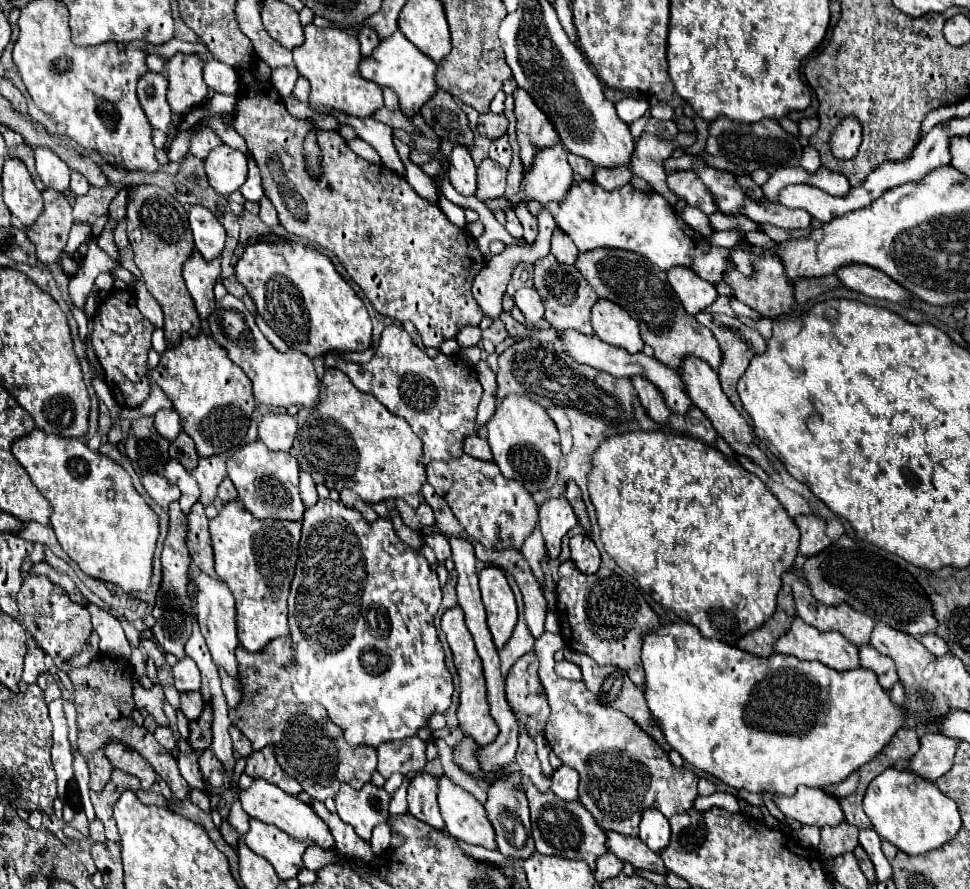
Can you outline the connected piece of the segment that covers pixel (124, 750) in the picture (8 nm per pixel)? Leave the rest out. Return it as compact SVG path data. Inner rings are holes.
M114 740L112 744L106 746L106 756L114 768L138 776L144 790L152 788L152 784L156 782L154 768L134 748L128 748L128 744L116 744L116 740Z

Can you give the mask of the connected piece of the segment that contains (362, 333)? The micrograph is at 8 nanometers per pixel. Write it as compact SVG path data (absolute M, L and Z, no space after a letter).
M256 242L246 248L236 264L236 280L246 288L254 300L258 314L264 322L294 350L310 358L328 352L364 352L372 344L372 322L364 302L356 296L354 288L336 272L334 264L314 248L300 242Z

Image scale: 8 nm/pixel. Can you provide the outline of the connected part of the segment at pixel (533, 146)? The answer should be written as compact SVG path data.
M524 88L514 90L514 114L516 114L516 134L518 134L518 146L520 146L520 160L524 166L524 172L528 172L528 164L532 164L532 156L536 156L538 148L548 148L552 144L560 144L560 136L556 136L556 128L552 128L552 122L540 108L536 108L536 102Z

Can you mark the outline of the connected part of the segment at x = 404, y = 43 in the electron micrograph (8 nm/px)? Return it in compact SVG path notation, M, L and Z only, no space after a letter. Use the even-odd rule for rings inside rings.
M396 30L390 38L382 40L382 44L378 44L372 56L362 58L360 64L360 74L366 80L372 80L380 86L390 86L398 94L400 110L404 114L416 114L420 106L436 92L434 72L436 72L436 64L428 56L424 56L416 46L412 46L400 30Z

